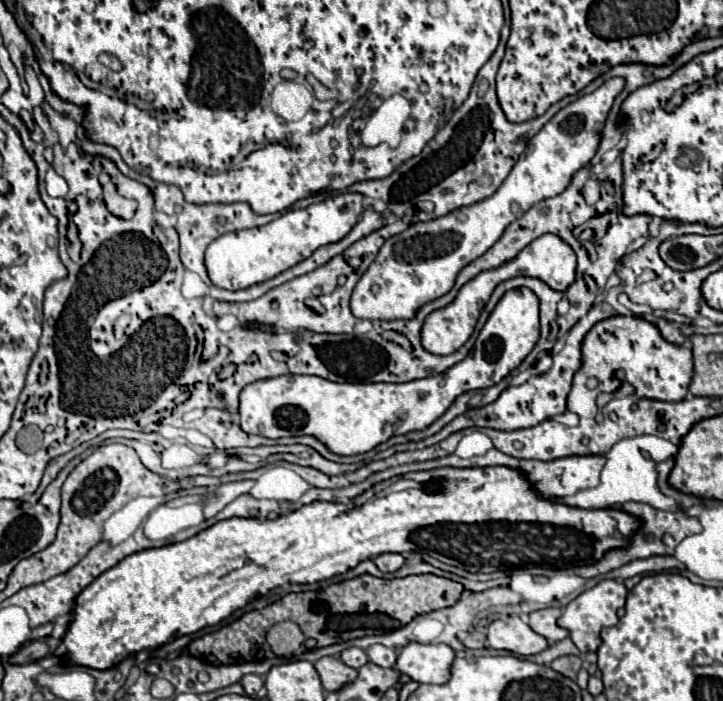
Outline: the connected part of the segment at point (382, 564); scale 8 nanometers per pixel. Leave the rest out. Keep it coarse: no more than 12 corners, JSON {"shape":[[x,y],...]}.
{"shape":[[379,554],[373,562],[381,572],[395,572],[405,564],[401,554]]}

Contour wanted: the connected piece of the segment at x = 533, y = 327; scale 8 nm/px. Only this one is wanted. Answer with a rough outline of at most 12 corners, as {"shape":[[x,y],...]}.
{"shape":[[507,290],[471,352],[401,384],[287,374],[247,384],[241,428],[369,452],[425,430],[539,340],[539,300]]}

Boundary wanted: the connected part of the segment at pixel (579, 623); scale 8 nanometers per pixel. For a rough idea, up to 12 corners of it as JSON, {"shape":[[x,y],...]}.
{"shape":[[601,580],[563,608],[557,624],[581,654],[617,624],[627,588]]}

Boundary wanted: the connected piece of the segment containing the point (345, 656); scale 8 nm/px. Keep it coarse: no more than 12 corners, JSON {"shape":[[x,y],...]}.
{"shape":[[347,648],[341,660],[351,668],[361,668],[369,658],[361,648]]}

